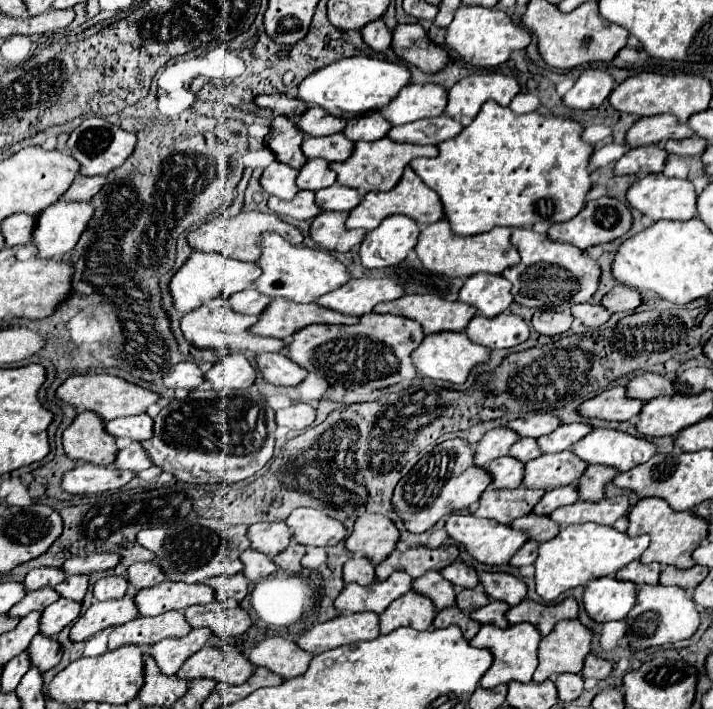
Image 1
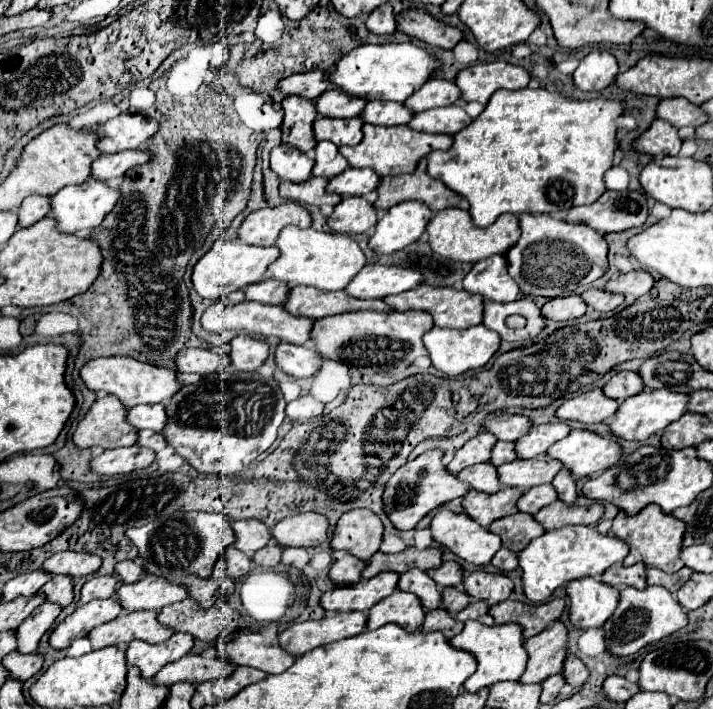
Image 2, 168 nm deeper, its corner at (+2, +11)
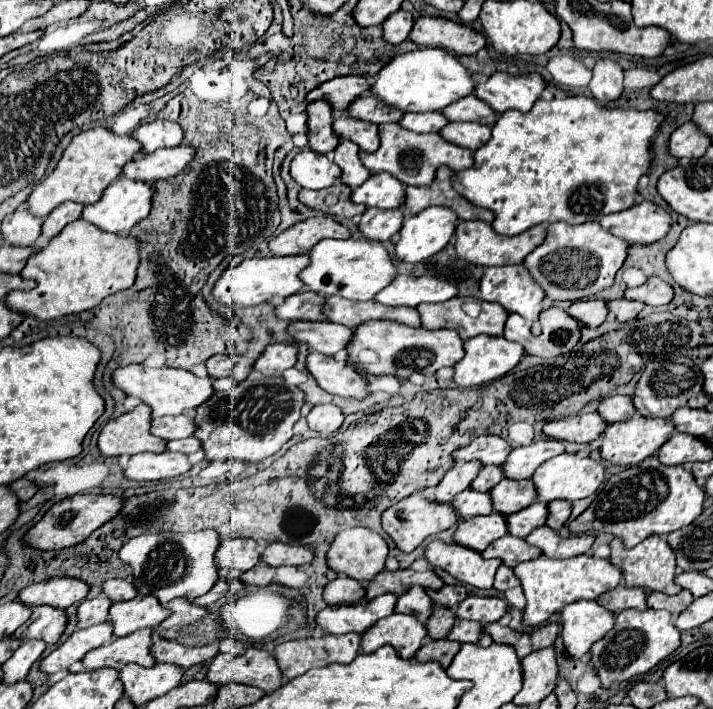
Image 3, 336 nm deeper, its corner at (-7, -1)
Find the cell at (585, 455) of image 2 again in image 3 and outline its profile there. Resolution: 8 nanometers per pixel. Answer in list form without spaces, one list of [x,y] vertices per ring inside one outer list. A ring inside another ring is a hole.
[[[559,454],[557,458],[543,462],[531,476],[531,482],[537,490],[537,502],[545,502],[545,504],[551,500],[573,502],[597,492],[597,488],[603,482],[603,466],[591,458],[579,458],[575,454]]]

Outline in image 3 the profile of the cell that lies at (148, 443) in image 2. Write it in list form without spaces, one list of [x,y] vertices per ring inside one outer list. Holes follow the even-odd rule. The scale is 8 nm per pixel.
[[[191,436],[191,438],[183,438],[183,440],[173,440],[167,444],[167,450],[171,452],[183,452],[183,454],[193,454],[197,450],[201,450],[201,442]]]

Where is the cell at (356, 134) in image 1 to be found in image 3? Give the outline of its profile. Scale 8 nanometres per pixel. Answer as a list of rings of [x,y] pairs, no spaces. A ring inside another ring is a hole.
[[[421,112],[421,114],[405,114],[401,120],[401,126],[413,130],[413,132],[439,132],[449,120],[443,116],[443,112]]]

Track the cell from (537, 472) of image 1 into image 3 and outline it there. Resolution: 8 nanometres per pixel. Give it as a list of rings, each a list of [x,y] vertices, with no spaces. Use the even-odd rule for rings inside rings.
[[[503,478],[495,488],[489,490],[491,502],[493,502],[493,510],[509,516],[515,514],[527,506],[531,506],[535,502],[535,494],[533,492],[533,484],[531,480],[507,480]]]

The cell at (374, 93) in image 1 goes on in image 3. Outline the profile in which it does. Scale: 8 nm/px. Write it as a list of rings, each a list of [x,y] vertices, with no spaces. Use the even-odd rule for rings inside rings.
[[[419,48],[401,56],[395,56],[375,78],[371,94],[377,94],[385,104],[401,108],[405,112],[431,112],[443,110],[449,104],[473,94],[475,82],[471,72],[447,50]]]

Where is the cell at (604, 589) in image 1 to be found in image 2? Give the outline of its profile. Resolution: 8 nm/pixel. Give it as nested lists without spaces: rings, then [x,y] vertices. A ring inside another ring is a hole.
[[[596,578],[572,580],[566,590],[570,600],[570,620],[578,628],[602,626],[612,616],[620,600],[618,588]]]

